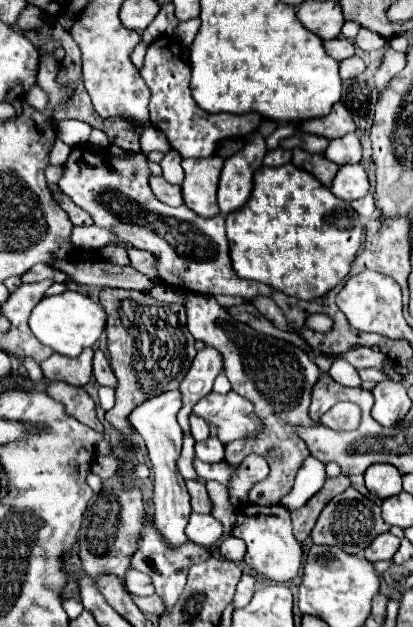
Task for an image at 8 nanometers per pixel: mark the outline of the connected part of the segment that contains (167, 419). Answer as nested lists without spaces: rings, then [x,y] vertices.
[[[171,390],[171,392],[163,392],[161,396],[155,396],[153,400],[145,400],[145,404],[141,404],[139,408],[133,410],[133,414],[129,416],[131,424],[135,426],[135,430],[143,436],[147,450],[149,450],[149,458],[153,464],[153,474],[155,474],[155,490],[153,490],[153,502],[155,502],[155,528],[161,532],[163,540],[169,546],[177,546],[187,542],[185,536],[185,524],[187,518],[181,516],[189,516],[191,508],[189,508],[189,494],[185,488],[185,480],[183,476],[177,472],[175,468],[175,460],[181,454],[181,444],[183,444],[183,432],[177,424],[177,412],[181,410],[183,402],[181,402],[181,392],[179,390]]]

